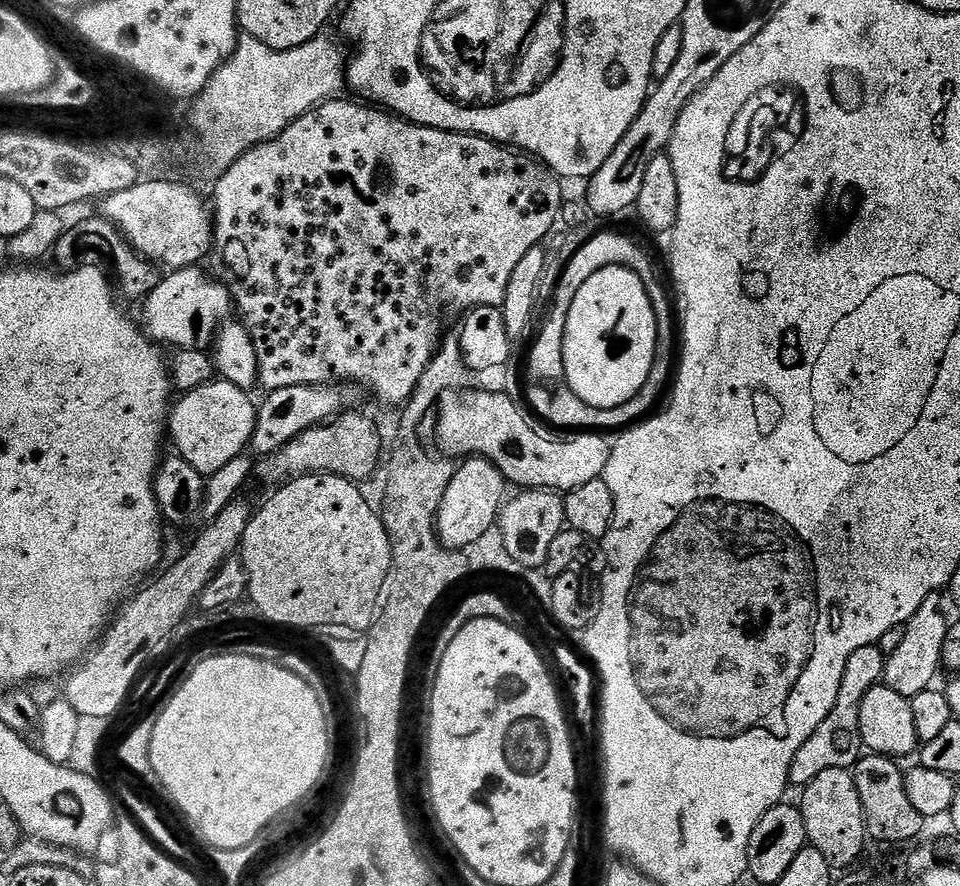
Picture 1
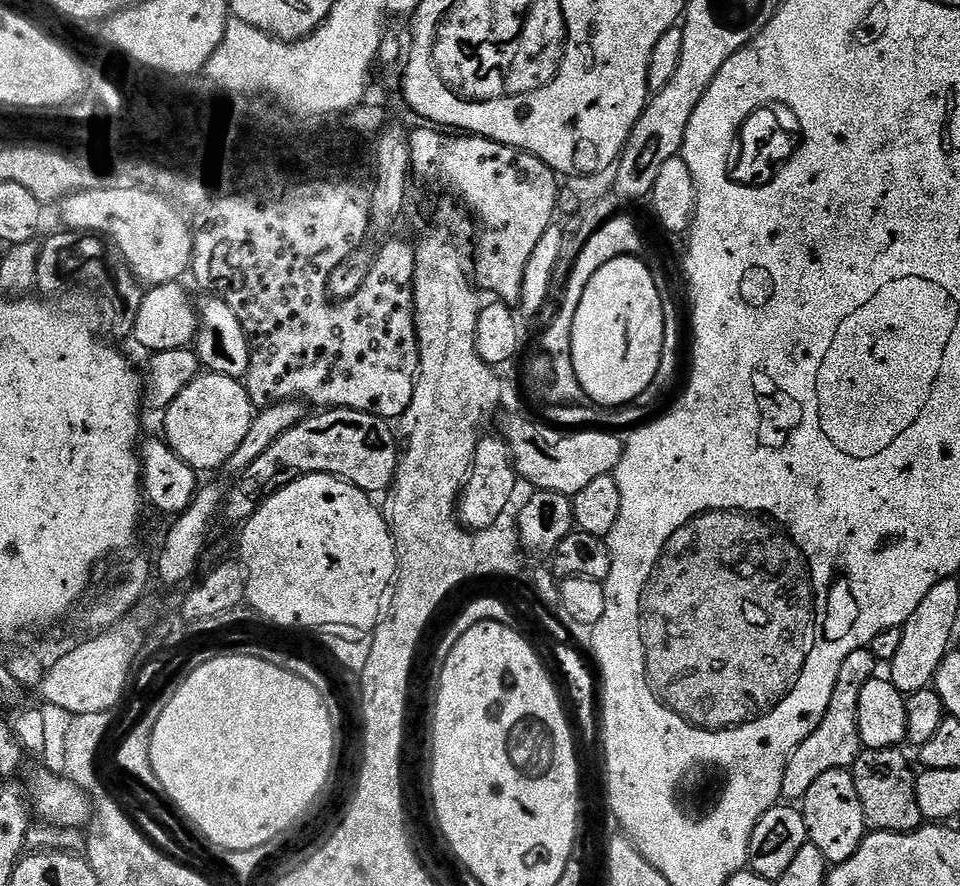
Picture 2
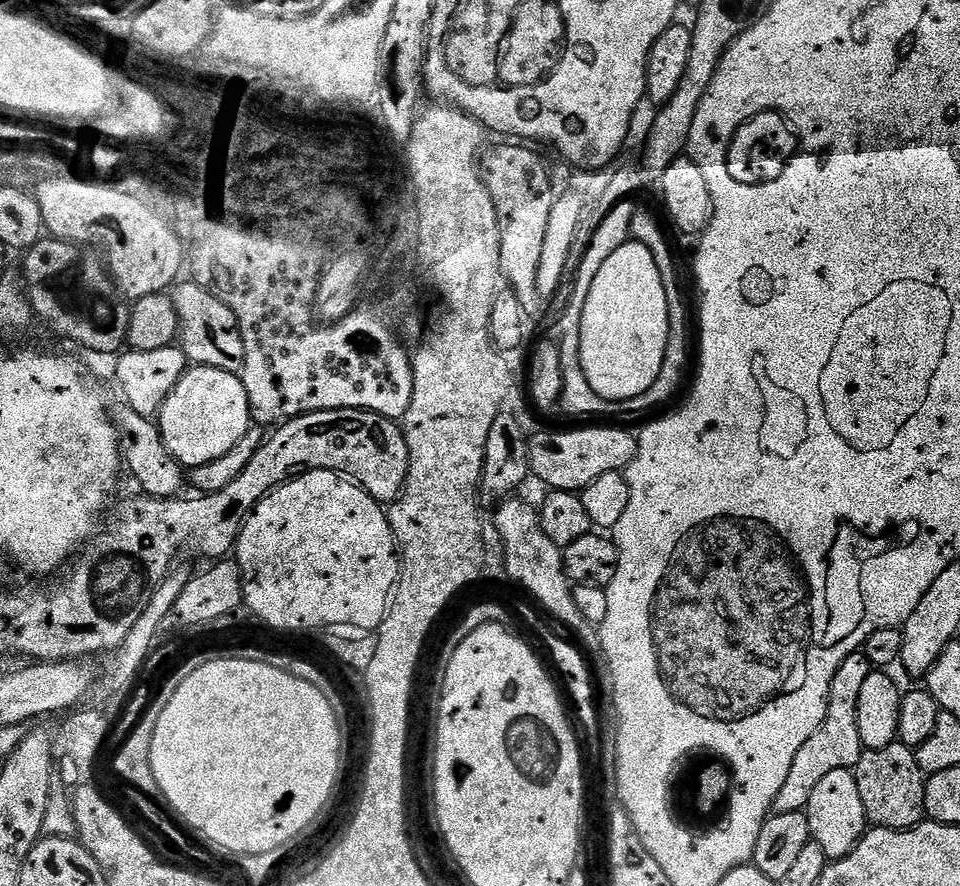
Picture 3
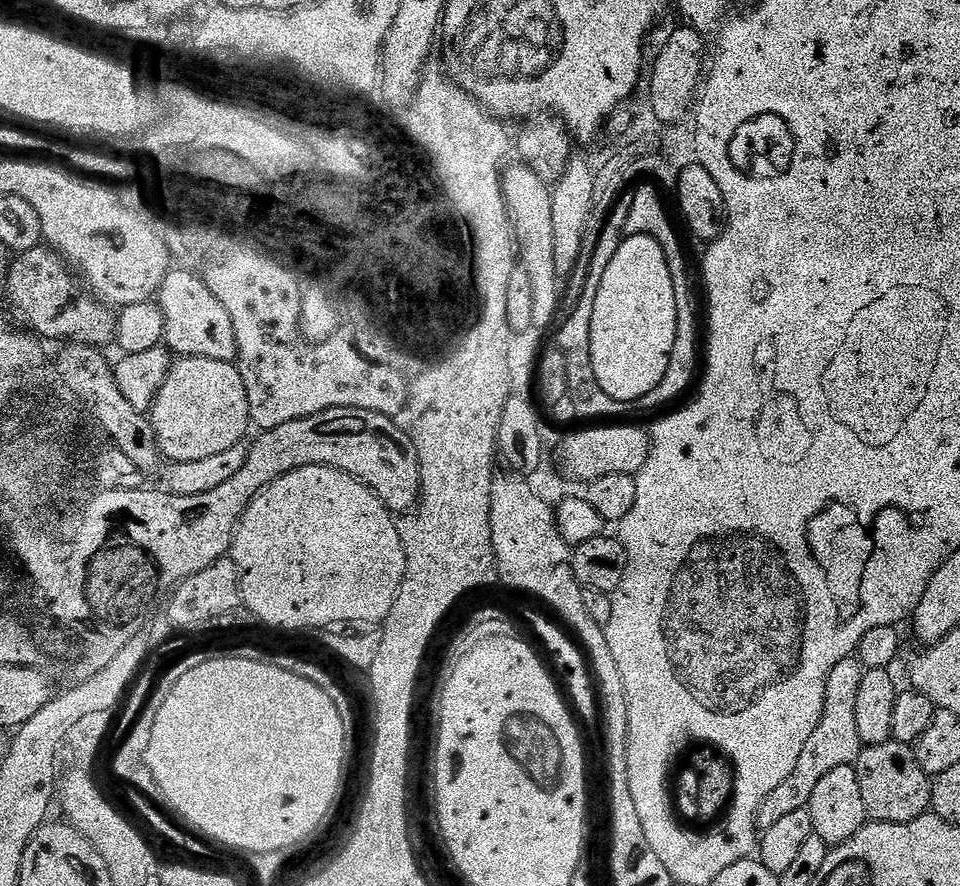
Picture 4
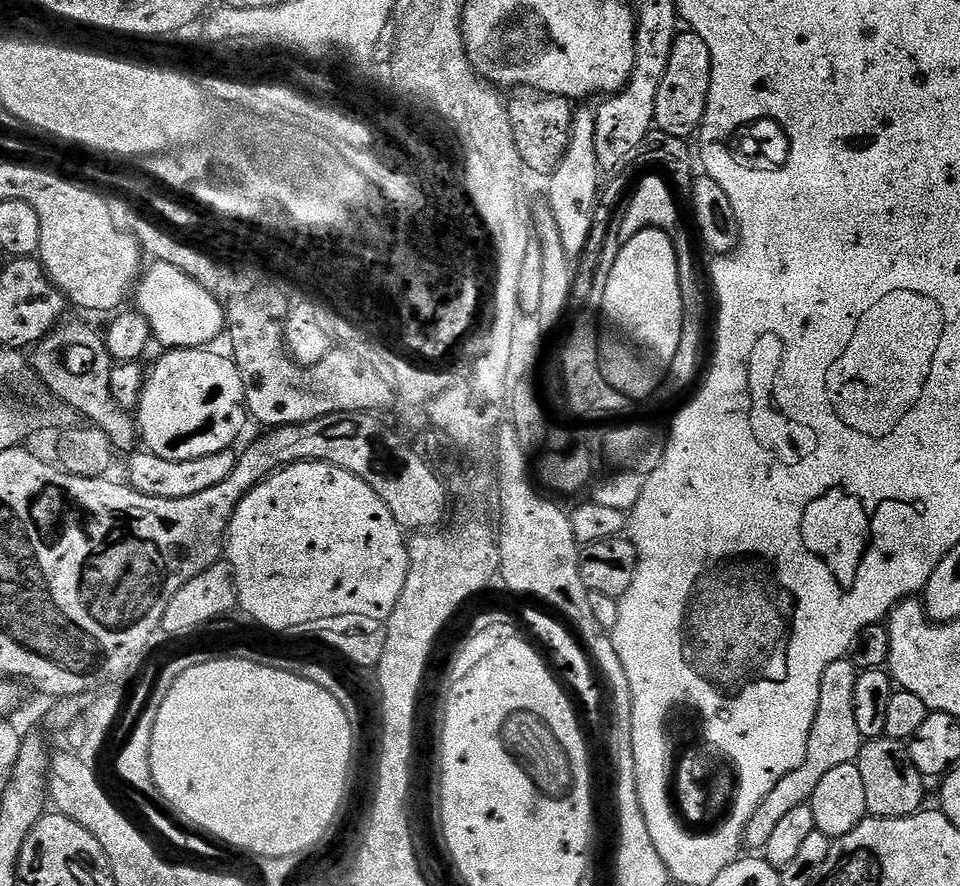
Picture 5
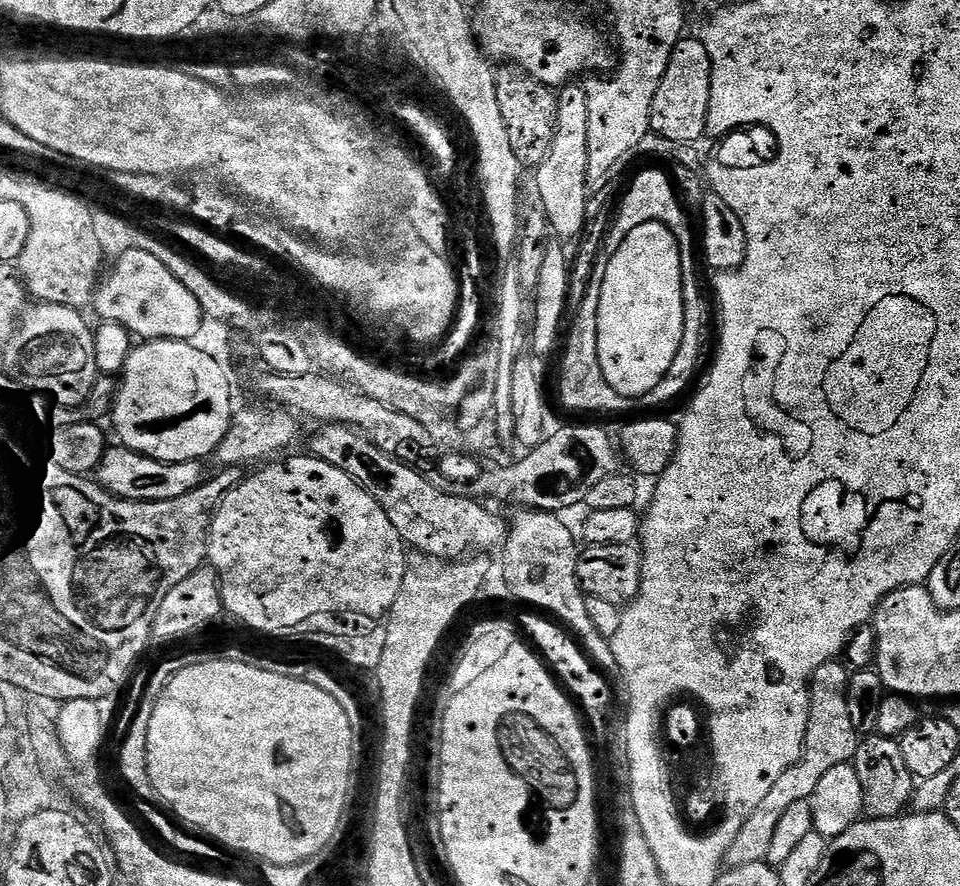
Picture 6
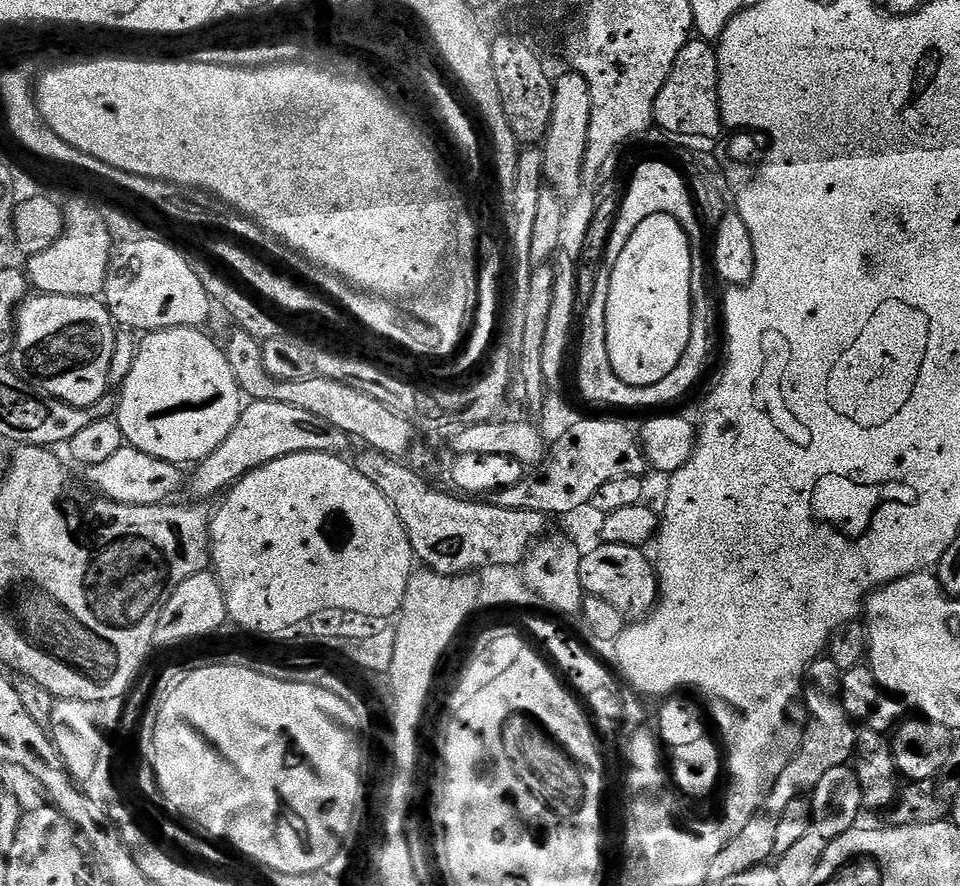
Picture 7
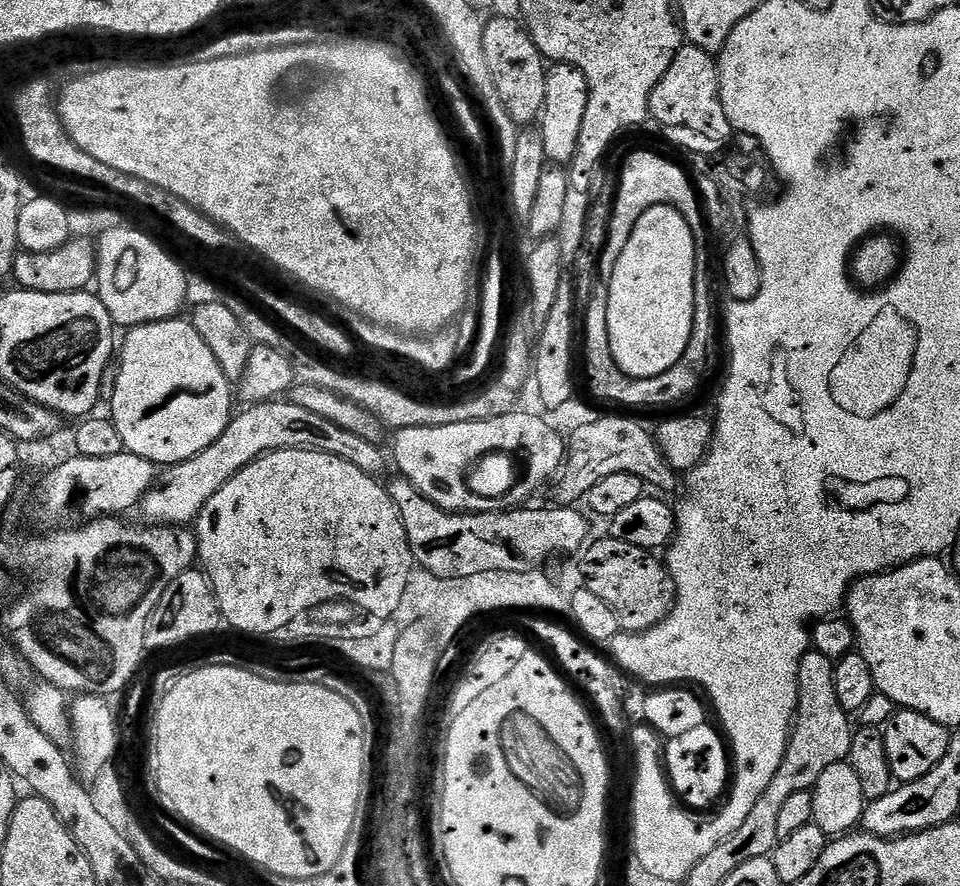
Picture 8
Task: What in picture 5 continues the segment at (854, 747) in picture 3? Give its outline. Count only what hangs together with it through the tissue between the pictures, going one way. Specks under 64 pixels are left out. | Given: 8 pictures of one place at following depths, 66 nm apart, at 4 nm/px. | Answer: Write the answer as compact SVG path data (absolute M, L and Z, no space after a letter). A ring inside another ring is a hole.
M848 658L830 662L830 666L826 666L826 674L822 674L822 686L818 690L818 714L814 718L814 726L810 730L806 746L806 762L802 762L798 770L786 774L786 778L782 778L782 782L778 782L778 786L774 786L774 790L770 790L766 798L762 798L762 806L758 806L758 810L754 810L754 815L750 817L750 822L746 822L745 849L764 849L780 819L794 810L794 806L809 803L824 775L830 774L830 770L838 766L856 762L862 743L858 722L854 722L854 686L857 675L856 665Z

